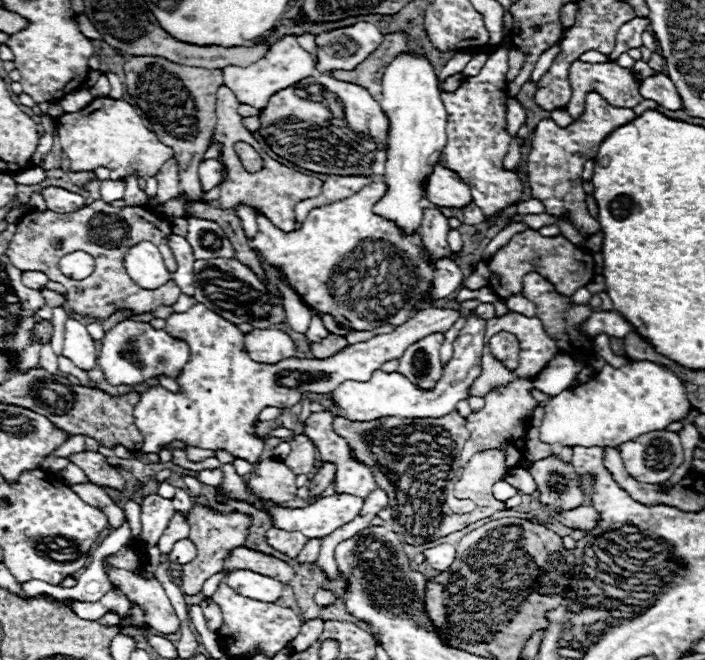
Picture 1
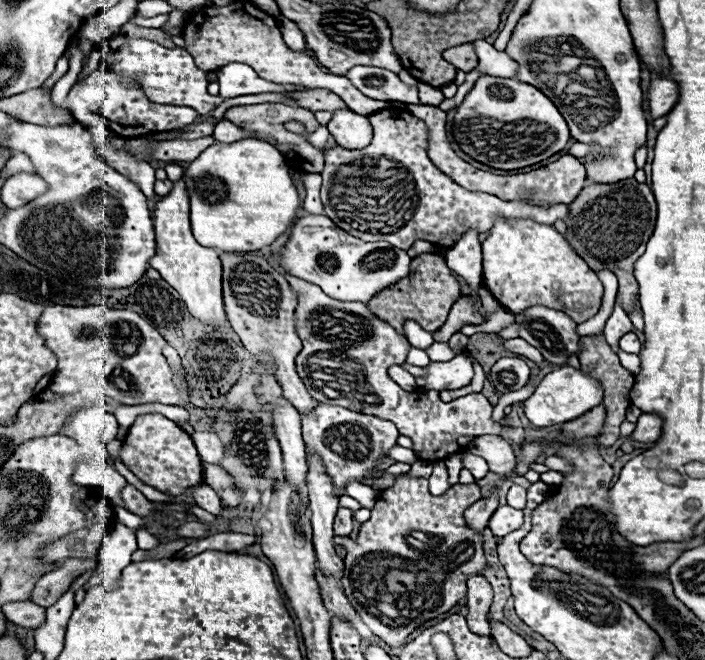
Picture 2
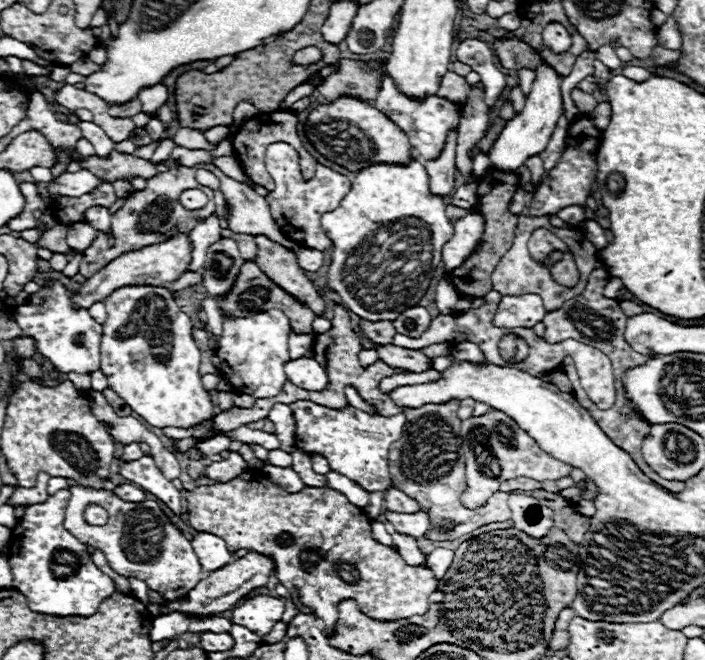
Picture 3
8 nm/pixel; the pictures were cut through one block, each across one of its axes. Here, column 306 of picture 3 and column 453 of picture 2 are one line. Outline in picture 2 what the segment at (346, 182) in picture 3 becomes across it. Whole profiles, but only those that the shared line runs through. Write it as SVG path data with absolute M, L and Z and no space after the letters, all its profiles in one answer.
M382 110L376 112L370 118L374 138L368 144L368 148L360 150L348 150L342 146L334 146L324 152L326 164L320 172L322 176L322 188L320 198L324 204L324 214L342 230L348 234L364 240L364 242L378 242L386 240L396 248L408 250L416 240L426 240L436 246L452 248L468 230L476 230L478 234L492 228L494 216L504 218L532 218L542 224L554 224L558 218L568 218L568 206L566 204L552 204L552 206L540 206L530 202L504 202L492 194L484 192L470 192L456 184L450 176L446 176L442 170L434 166L434 162L428 158L428 128L422 120L412 116L410 112L392 112Z

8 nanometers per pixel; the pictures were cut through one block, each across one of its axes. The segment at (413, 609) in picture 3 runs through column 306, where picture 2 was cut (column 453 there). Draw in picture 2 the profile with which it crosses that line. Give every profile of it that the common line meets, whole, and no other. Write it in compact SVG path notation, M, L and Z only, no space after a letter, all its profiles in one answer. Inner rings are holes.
M426 478L396 480L392 488L380 492L370 520L360 526L360 532L354 540L348 536L334 538L336 544L346 548L344 576L340 578L342 588L348 588L356 560L360 560L360 556L368 556L368 552L392 552L392 556L404 556L404 560L444 560L448 576L444 576L444 608L440 608L440 616L446 614L458 604L460 596L466 594L466 580L470 576L482 574L488 568L488 562L482 554L482 534L468 528L464 520L464 510L476 500L480 500L480 488L476 484L456 484L446 490L446 494L432 496L428 492ZM416 530L426 534L426 538L412 538L412 532Z

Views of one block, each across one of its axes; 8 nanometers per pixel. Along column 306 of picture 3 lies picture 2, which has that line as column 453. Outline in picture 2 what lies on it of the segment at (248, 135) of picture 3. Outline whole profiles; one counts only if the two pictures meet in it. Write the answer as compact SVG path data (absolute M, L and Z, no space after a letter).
M408 104L408 108L416 118L424 120L428 126L428 156L432 158L432 162L446 172L448 176L452 176L460 186L474 190L474 192L488 192L494 194L502 200L528 200L532 204L570 204L580 190L586 184L586 172L584 172L584 164L580 160L576 160L574 156L566 154L560 160L532 170L528 174L512 174L512 176L498 176L492 172L482 172L472 168L468 162L464 162L448 144L446 140L446 112L442 112L438 106L416 106L416 104Z

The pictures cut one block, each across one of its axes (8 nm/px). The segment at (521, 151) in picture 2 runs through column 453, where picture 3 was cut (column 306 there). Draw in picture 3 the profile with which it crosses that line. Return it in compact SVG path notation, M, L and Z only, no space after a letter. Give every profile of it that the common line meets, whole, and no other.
M342 96L334 102L326 102L310 112L306 132L310 142L314 142L316 150L334 160L336 164L356 172L360 168L366 168L376 162L398 162L406 164L412 156L410 144L406 134L388 120L380 110L376 110L372 104L362 102L358 98Z

